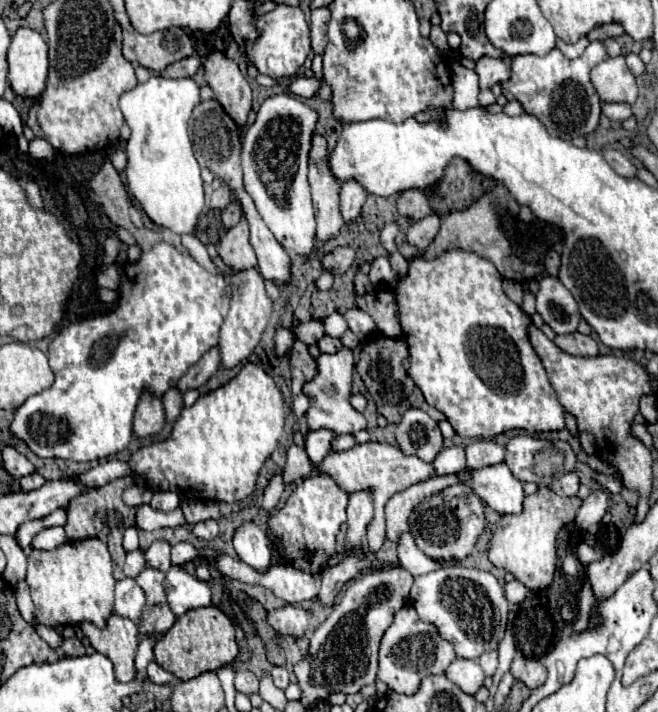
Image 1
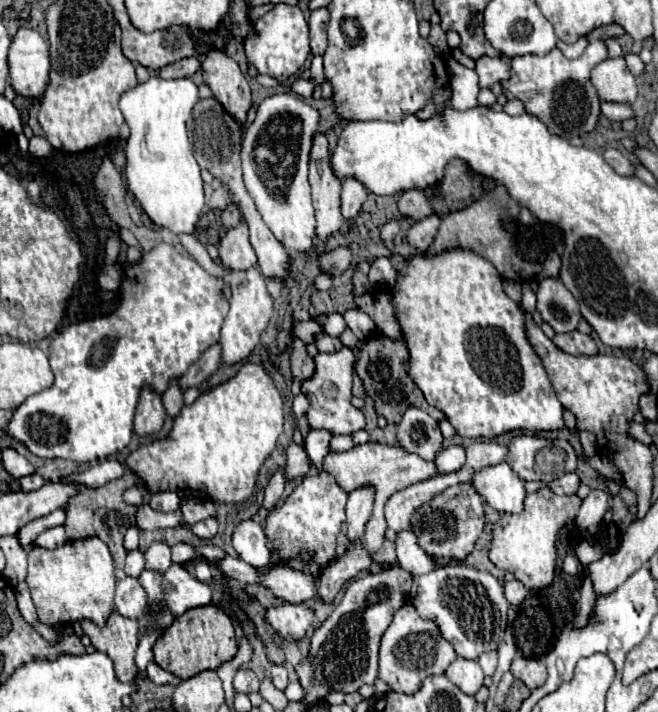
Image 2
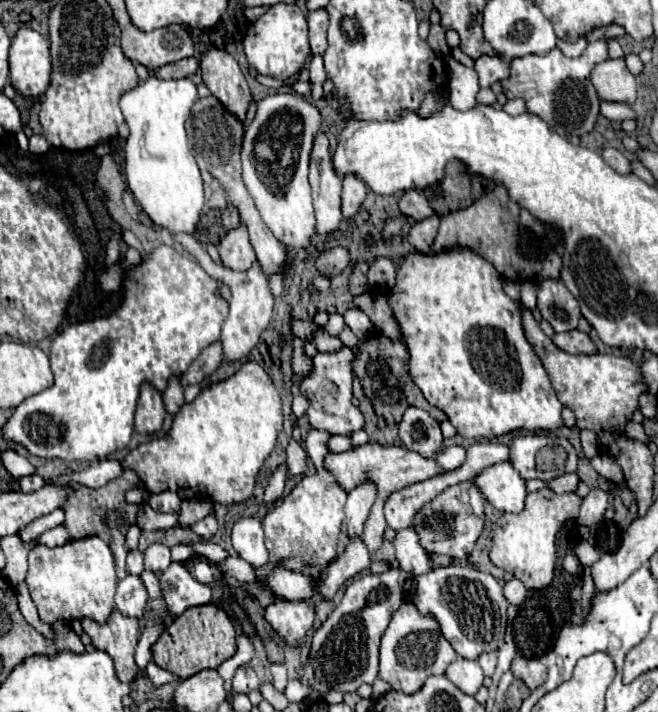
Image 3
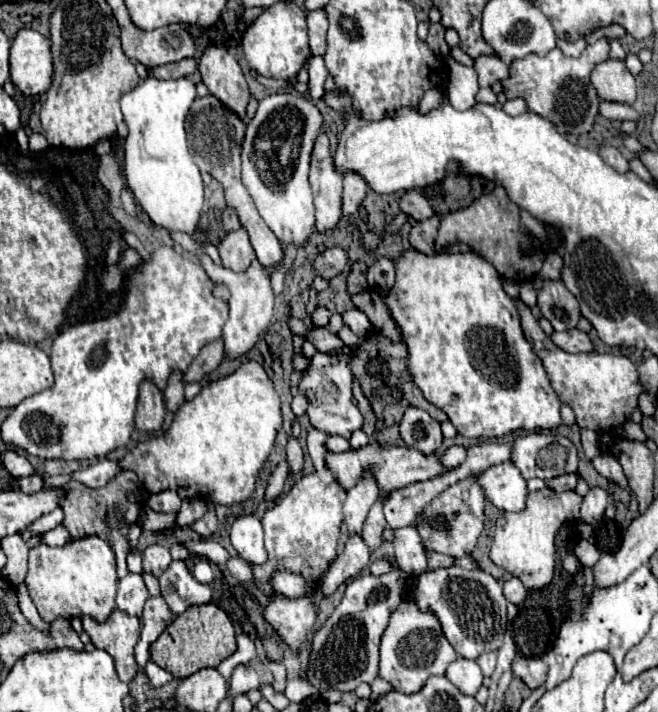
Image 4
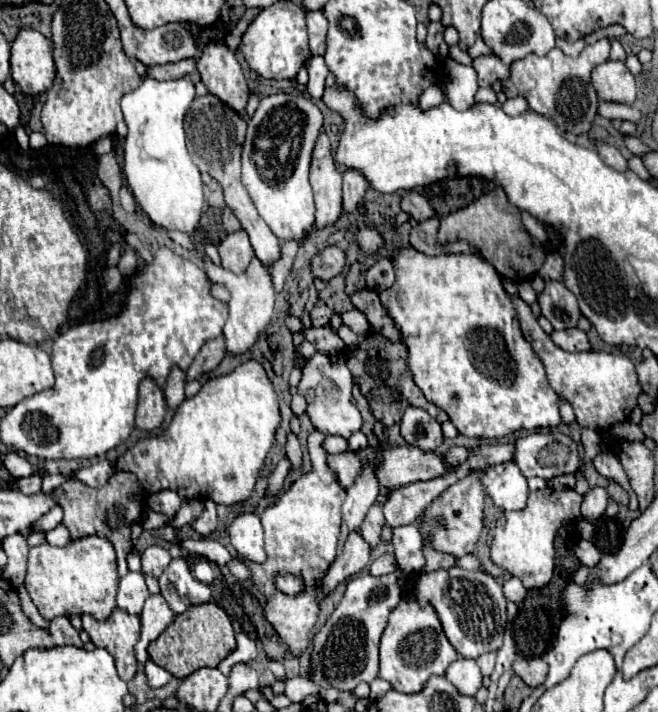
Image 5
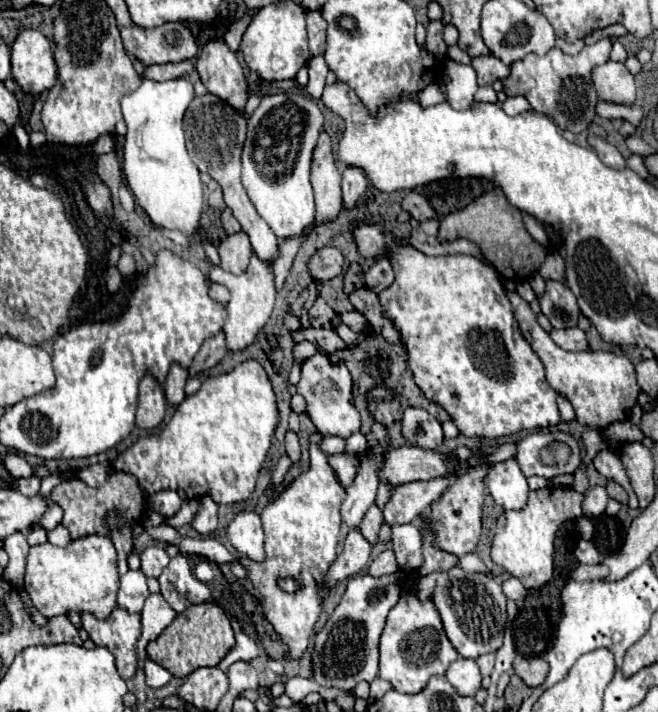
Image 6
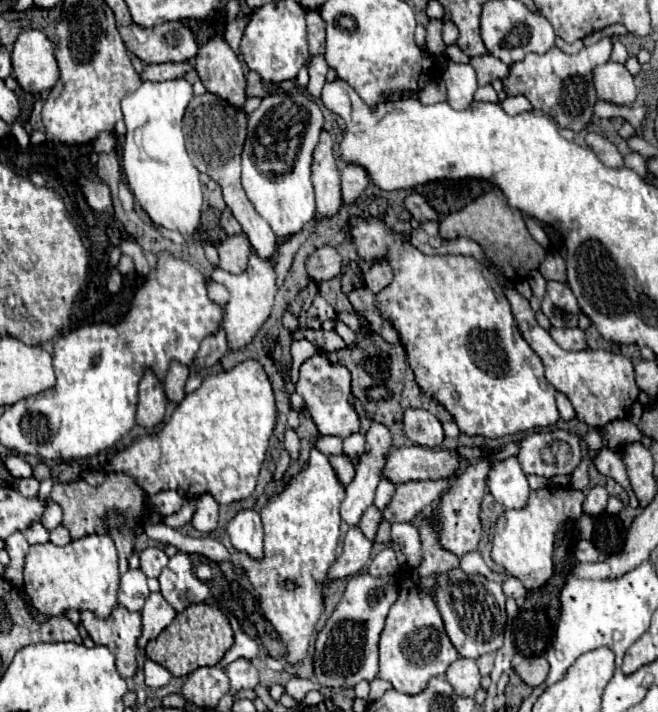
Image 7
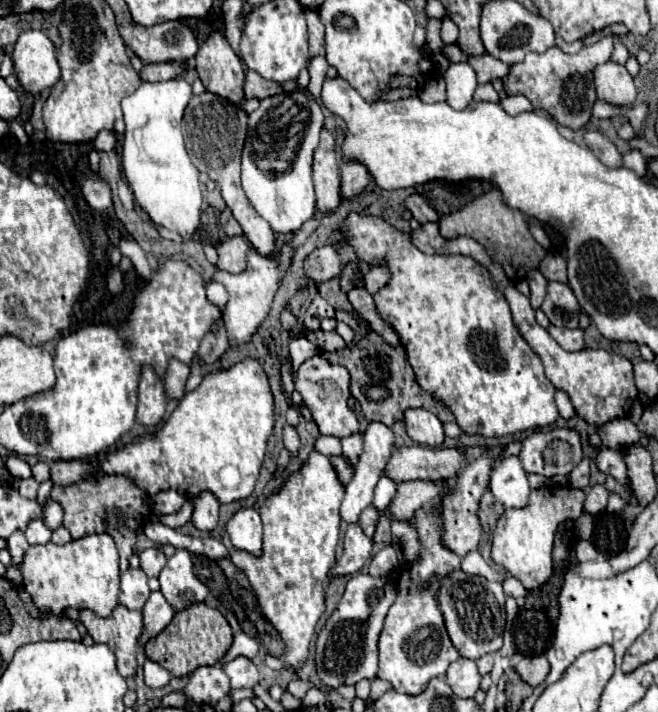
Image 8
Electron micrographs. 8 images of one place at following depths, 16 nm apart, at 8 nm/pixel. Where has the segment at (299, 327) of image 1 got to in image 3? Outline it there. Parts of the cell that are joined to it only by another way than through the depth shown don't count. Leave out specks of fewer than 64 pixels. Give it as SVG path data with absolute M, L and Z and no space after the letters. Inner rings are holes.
M296 318L290 320L290 328L292 328L292 334L300 336L302 340L308 340L308 336L310 336L314 330L318 330L318 326L316 326L314 322L302 322L302 320L296 320Z

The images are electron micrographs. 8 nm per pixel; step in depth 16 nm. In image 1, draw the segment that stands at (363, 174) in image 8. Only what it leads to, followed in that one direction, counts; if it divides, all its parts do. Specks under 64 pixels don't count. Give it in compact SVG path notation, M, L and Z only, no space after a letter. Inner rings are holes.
M346 180L340 192L340 212L346 222L354 220L366 202L366 190L356 180Z

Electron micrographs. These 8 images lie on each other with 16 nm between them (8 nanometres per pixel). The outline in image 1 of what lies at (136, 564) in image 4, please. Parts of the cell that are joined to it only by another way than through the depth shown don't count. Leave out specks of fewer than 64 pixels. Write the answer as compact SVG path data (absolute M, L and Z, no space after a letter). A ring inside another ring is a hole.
M140 550L127 553L123 572L126 577L134 578L145 568L144 554Z

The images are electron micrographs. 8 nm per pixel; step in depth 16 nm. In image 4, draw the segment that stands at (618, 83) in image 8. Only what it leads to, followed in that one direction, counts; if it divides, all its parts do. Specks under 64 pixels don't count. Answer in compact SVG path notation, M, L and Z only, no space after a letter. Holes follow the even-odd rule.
M606 60L592 70L592 84L602 100L634 104L636 80L622 60Z

